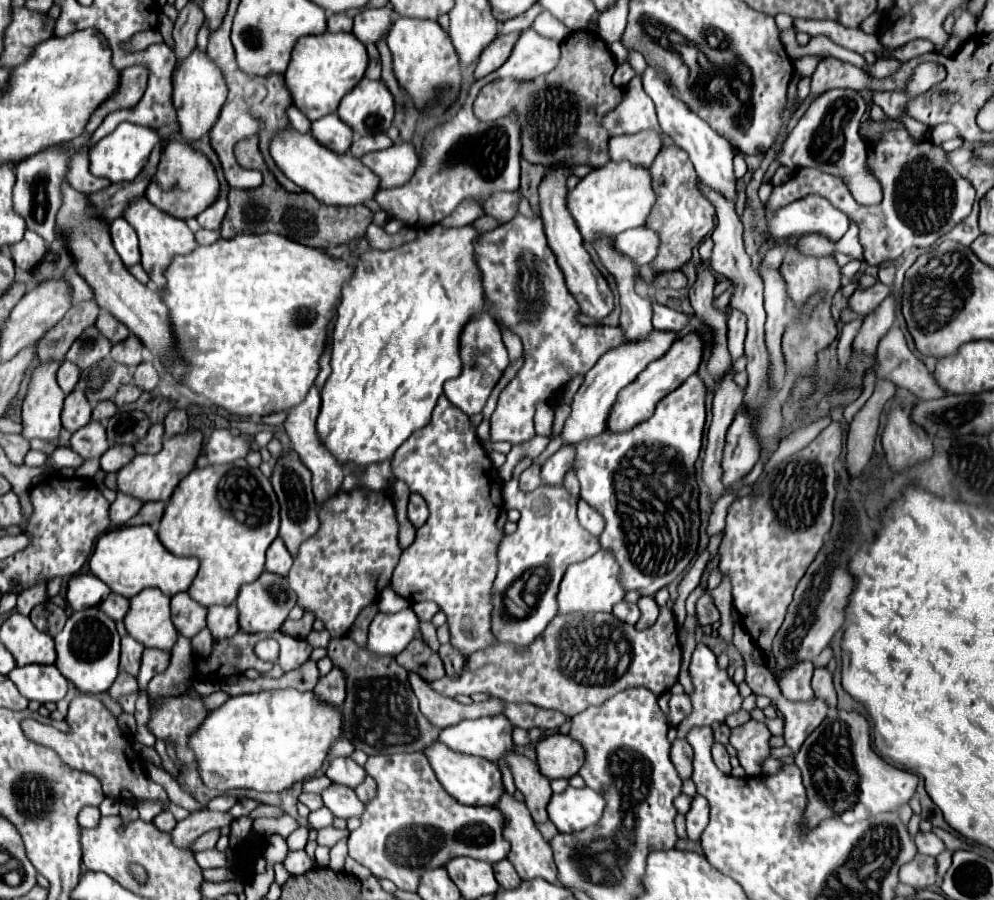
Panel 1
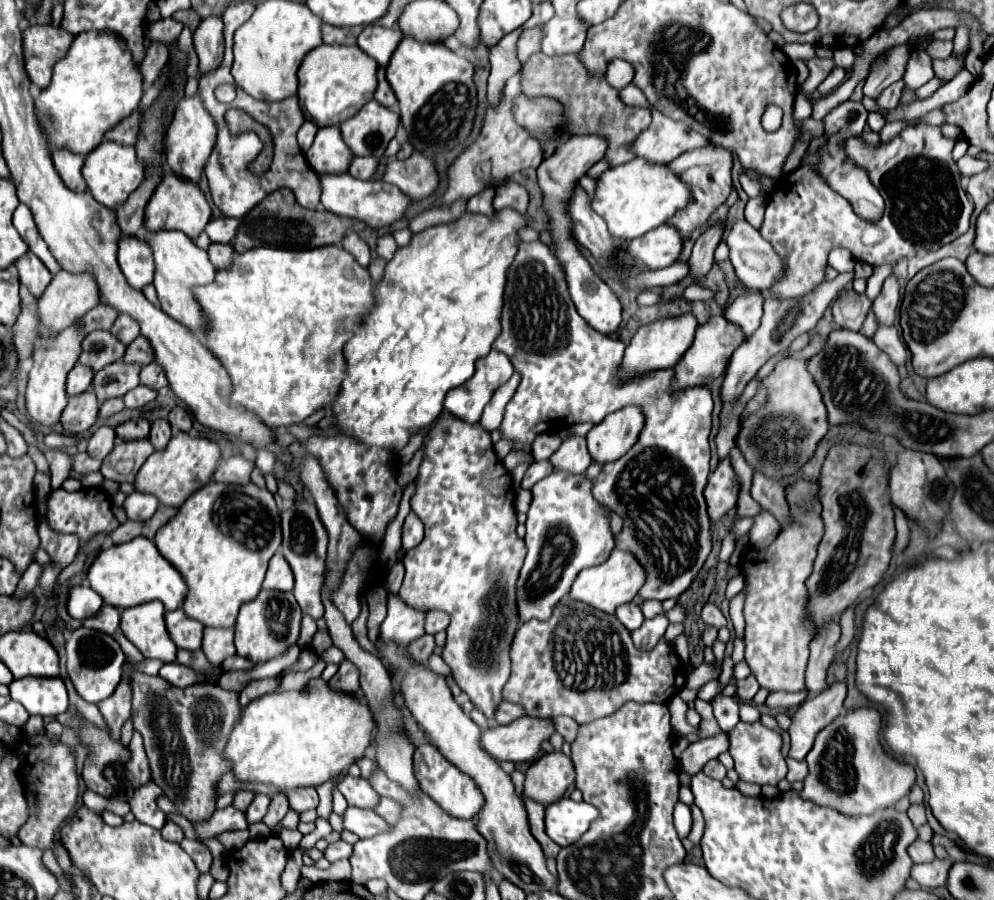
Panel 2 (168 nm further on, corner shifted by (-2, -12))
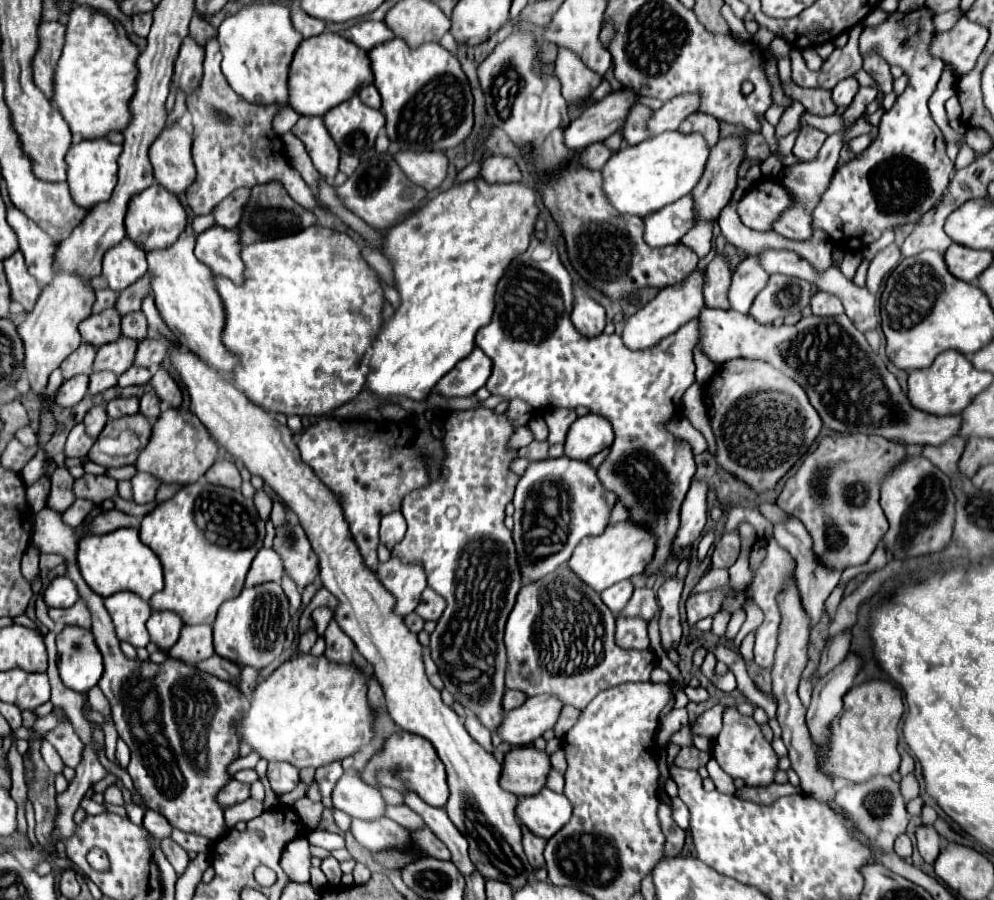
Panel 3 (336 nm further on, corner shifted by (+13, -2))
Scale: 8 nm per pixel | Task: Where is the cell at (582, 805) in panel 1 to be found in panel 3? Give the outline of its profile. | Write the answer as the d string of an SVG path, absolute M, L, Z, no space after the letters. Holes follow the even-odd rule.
M543 788L539 794L525 796L523 800L519 798L515 814L521 824L527 826L527 830L549 840L557 830L561 830L561 826L569 822L571 810L573 808L563 794Z

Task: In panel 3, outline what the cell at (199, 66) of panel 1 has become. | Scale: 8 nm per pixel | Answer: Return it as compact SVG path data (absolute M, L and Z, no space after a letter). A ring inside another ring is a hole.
M165 126L149 148L155 182L169 192L183 196L195 182L195 166L191 158L191 136L179 126Z

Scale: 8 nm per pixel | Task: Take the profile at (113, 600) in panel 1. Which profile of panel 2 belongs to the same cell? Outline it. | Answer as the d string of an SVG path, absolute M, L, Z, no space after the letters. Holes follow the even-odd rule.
M104 604L104 608L100 608L100 612L96 616L84 620L84 626L108 632L112 636L112 634L116 634L116 630L120 626L120 610L114 608L114 606Z

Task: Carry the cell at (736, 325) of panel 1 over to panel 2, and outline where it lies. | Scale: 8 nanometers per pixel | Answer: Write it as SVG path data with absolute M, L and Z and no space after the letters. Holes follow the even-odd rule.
M762 294L756 296L738 296L734 300L734 304L730 304L724 310L724 318L732 324L736 324L742 332L744 338L750 338L756 328L760 326L760 318L762 318Z

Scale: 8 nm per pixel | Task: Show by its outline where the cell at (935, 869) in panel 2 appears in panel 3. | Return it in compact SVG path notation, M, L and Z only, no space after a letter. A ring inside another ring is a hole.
M917 826L915 830L917 836L917 850L921 852L921 856L925 858L925 862L933 864L935 858L939 856L939 848L941 848L941 836L937 834L937 830L933 826Z

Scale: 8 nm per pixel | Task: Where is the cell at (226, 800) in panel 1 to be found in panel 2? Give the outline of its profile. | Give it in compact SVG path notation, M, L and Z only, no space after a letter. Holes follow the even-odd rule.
M238 792L238 794L234 796L232 806L234 806L236 810L240 810L240 812L246 812L248 804L252 802L252 798L254 798L254 794L252 794L252 792Z

